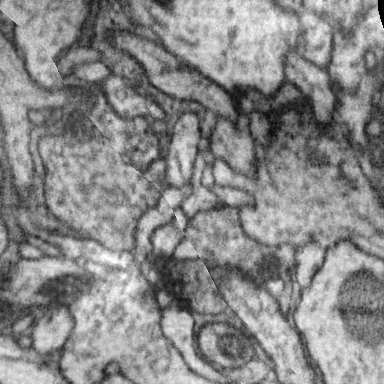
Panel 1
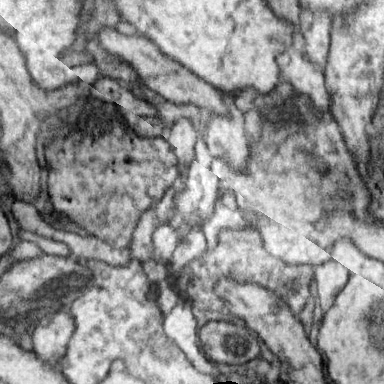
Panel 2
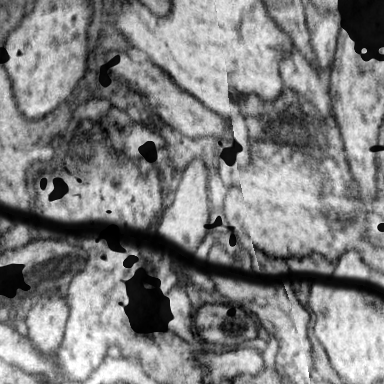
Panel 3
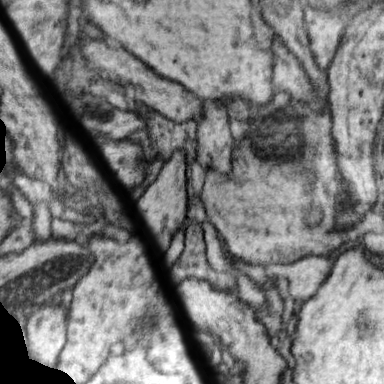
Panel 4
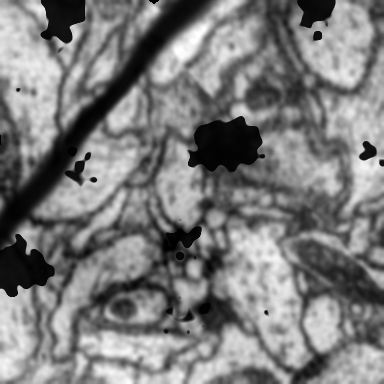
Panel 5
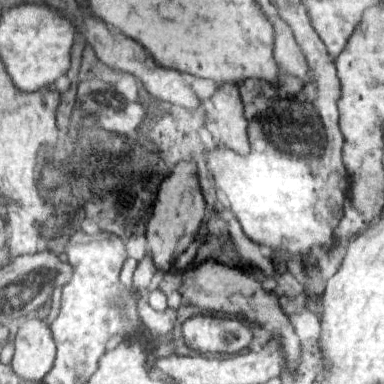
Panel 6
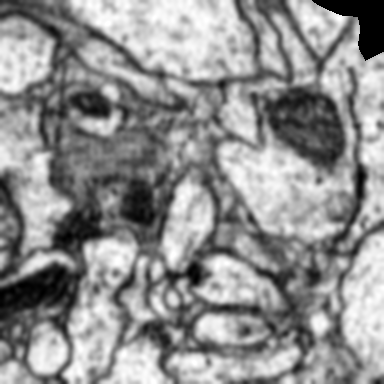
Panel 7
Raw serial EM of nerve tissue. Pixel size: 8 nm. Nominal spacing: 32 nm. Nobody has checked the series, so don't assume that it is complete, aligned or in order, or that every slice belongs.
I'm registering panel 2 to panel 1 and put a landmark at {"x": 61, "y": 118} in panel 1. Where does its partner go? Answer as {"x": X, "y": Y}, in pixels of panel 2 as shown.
{"x": 63, "y": 116}

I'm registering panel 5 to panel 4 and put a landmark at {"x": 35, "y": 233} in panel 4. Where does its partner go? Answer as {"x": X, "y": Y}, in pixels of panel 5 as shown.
{"x": 362, "y": 247}

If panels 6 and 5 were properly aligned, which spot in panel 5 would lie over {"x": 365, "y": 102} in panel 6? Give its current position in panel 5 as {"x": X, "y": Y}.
{"x": 36, "y": 110}

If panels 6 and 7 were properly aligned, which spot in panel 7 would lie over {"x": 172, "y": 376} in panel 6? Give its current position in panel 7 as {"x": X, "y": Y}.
{"x": 186, "y": 371}

